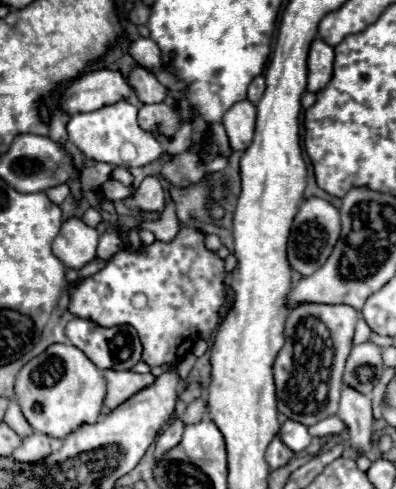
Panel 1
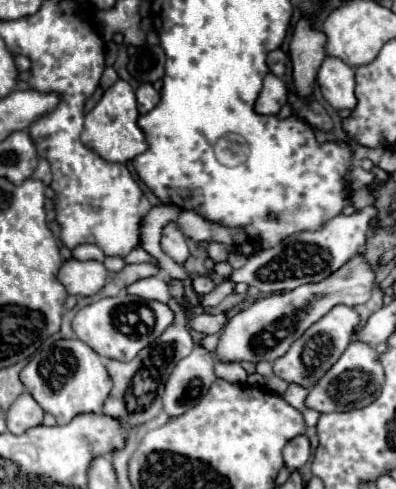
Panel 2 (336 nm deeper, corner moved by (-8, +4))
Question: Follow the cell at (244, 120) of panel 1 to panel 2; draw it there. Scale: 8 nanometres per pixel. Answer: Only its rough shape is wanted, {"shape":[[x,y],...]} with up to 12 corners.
{"shape":[[268,72],[256,100],[258,114],[278,114],[288,100],[282,78]]}

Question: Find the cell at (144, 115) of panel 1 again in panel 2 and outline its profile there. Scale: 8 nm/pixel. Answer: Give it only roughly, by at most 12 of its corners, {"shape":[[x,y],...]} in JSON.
{"shape":[[152,84],[136,90],[138,112],[146,114],[160,102]]}

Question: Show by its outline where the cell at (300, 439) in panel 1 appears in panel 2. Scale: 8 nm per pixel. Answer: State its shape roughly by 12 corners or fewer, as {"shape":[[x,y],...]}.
{"shape":[[296,436],[284,448],[284,466],[294,472],[310,458],[310,442]]}

